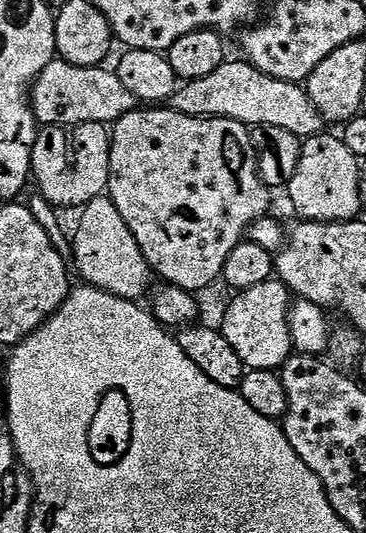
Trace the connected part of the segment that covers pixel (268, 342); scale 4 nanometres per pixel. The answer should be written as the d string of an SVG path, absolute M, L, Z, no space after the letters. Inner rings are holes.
M279 279L258 283L258 287L241 289L228 305L224 313L222 332L226 343L238 351L245 370L279 370L293 356L292 336L288 326L288 311L292 308L293 298L290 291Z

